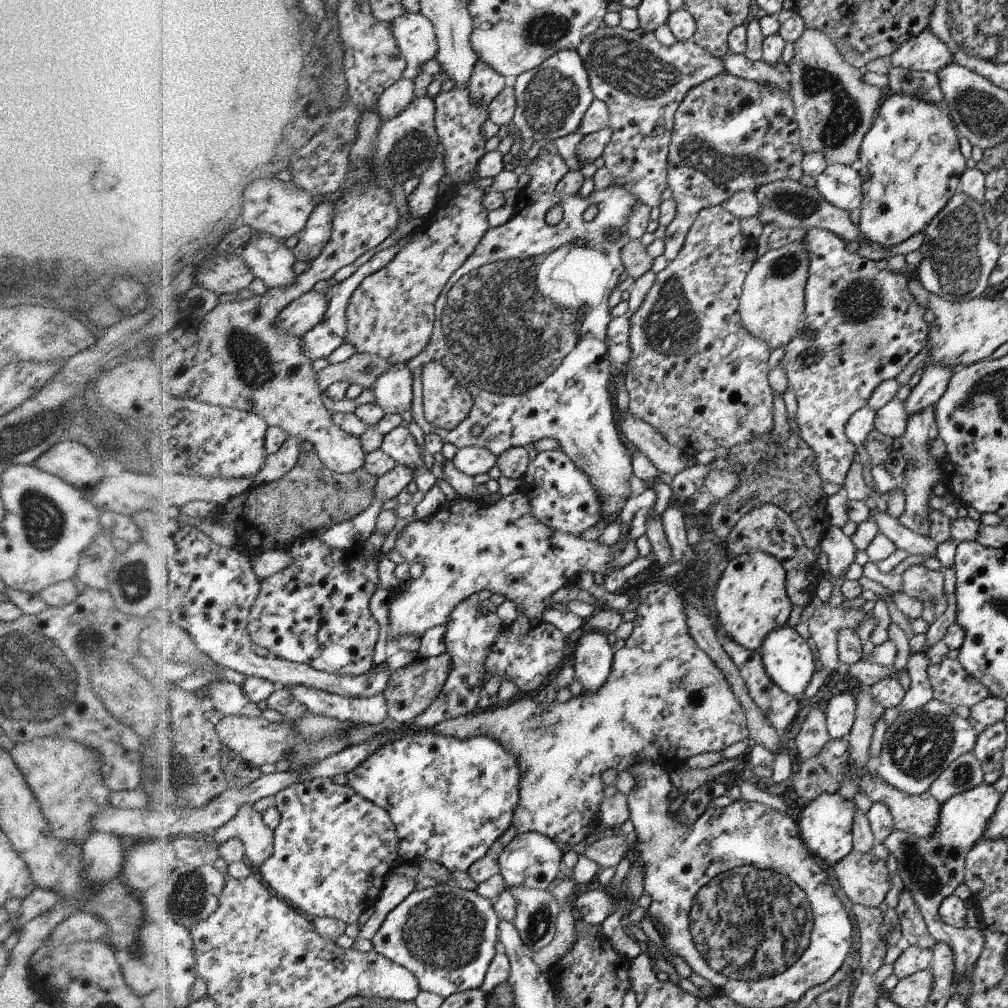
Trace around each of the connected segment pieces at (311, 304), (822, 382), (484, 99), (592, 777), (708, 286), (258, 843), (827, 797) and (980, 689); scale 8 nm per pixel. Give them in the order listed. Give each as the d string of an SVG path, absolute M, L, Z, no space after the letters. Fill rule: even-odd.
M314 289L282 311L277 318L276 327L299 337L306 336L326 318L330 305L326 296Z
M808 229L803 238L803 242L808 245L808 250L810 252L808 286L805 287L806 324L801 334L795 336L792 342L785 346L785 353L780 361L779 367L786 373L787 384L792 388L792 392L794 392L796 396L798 409L796 410L795 419L799 429L799 436L802 436L808 446L812 448L815 454L815 463L818 465L818 474L820 478L823 480L824 484L832 482L832 484L843 486L846 478L848 478L849 470L857 464L856 460L858 459L854 443L850 442L844 433L844 426L846 422L849 421L849 416L852 416L854 412L860 410L862 407L866 407L868 399L872 396L876 387L884 381L895 379L898 374L908 366L908 363L927 346L929 323L924 321L925 308L917 303L916 298L914 298L908 286L909 280L912 277L918 279L917 266L914 268L910 267L906 275L892 272L888 268L878 270L878 268L876 268L876 261L867 260L861 257L857 252L850 252L845 247L846 240L824 229Z
M478 60L466 88L476 105L486 107L504 88L504 76Z
M671 582L640 585L633 632L625 640L624 648L616 652L607 682L595 693L582 692L565 703L555 700L542 705L539 711L533 710L536 704L533 697L527 695L508 706L500 705L478 714L445 720L428 730L460 740L478 735L490 736L517 758L521 770L521 802L513 812L512 824L518 834L536 831L554 842L575 847L586 840L600 822L600 803L605 798L604 784L600 779L602 772L616 768L627 773L642 759L664 766L670 754L687 762L696 754L721 752L748 737L746 711L730 689L724 673L688 633L684 600L675 587Z
M724 205L706 207L698 216L696 222L690 227L684 246L677 258L670 261L662 271L655 274L654 286L650 288L642 304L630 316L629 345L631 357L625 372L625 385L628 391L629 411L640 420L649 424L656 432L666 439L668 444L679 448L687 457L694 458L702 450L714 450L715 448L736 447L737 444L753 441L757 437L770 434L773 428L772 410L775 392L769 384L769 356L772 354L772 346L766 341L752 336L741 323L738 310L740 308L740 296L744 290L745 279L748 278L758 256L756 250L748 244L746 236L740 230L740 219L734 216Z
M254 803L244 804L242 810L234 820L230 820L226 826L222 826L217 831L212 833L211 841L221 846L226 840L242 839L247 848L247 858L251 860L254 865L261 867L271 856L275 853L275 830L266 824L264 812L258 812L254 808Z
M838 792L824 793L817 796L813 803L808 804L802 810L802 818L797 823L799 835L808 850L827 868L831 869L834 864L844 859L852 850L852 830L857 812L858 808L852 799L848 800L840 796Z
M944 657L940 664L929 665L926 670L926 679L933 688L933 699L955 708L965 706L971 709L982 700L989 697L989 690L978 679L970 676L958 659Z

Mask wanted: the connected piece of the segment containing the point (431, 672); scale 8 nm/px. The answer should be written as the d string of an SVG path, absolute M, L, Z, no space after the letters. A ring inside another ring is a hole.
M446 652L437 657L417 659L407 666L394 672L392 684L387 688L385 695L389 702L389 716L401 725L412 722L422 714L434 699L442 692L444 683L451 671L451 656Z

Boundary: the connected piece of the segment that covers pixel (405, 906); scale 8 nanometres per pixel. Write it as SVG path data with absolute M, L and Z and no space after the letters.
M450 878L445 885L438 884L434 888L412 891L406 897L406 900L389 914L387 921L382 925L380 932L374 940L375 950L380 952L380 954L386 955L389 959L397 961L409 969L411 973L414 973L414 976L420 981L420 990L430 991L439 994L442 998L448 998L454 993L481 988L481 984L484 983L485 976L489 970L489 964L495 958L496 940L499 940L500 936L501 919L497 915L496 908L494 908L493 900L482 897L476 893L476 890L471 891L458 887L454 879Z

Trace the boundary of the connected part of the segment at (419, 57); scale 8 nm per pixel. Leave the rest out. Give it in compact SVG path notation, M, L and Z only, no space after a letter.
M406 13L394 22L394 34L406 57L406 79L413 80L421 65L434 58L438 52L438 40L433 21L423 13Z

